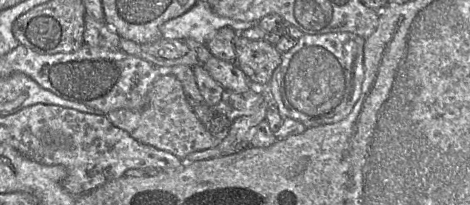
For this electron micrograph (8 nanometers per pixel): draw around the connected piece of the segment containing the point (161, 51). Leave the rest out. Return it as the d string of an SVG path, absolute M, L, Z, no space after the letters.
M162 37L156 42L141 44L121 38L120 50L146 60L162 70L177 65L194 67L199 64L198 56L185 40Z

